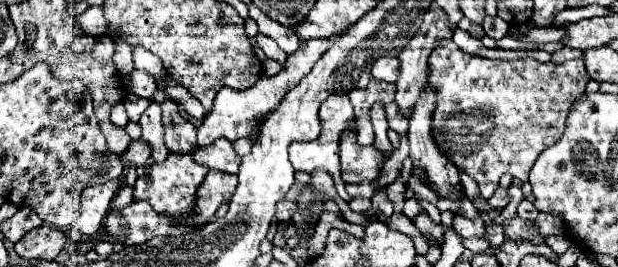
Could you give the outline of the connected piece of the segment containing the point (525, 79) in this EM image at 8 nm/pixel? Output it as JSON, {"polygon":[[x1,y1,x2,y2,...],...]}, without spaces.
{"polygon":[[441,41,443,45,437,47,431,57,429,57,429,67,431,67,431,75,429,75,429,83,437,89,437,109,433,113,433,137,437,141,437,145,441,147,441,151,461,169,465,169,465,173,469,173,477,183,479,183,479,193,483,199,489,199,495,189,499,187,499,179,501,175,509,173,515,179,519,179,521,183,529,181,529,171,533,167,533,163,537,161,537,157,551,147,553,143,557,143,557,139,561,139,561,135,565,133,565,119,569,109,573,107,573,101,577,101,577,97,581,97,585,93,586,85,589,83,590,77,585,71,585,63,583,59,577,61,567,61,567,63,539,63,535,59,517,59,517,61,501,61,501,59,487,59,487,57,479,57,479,55,469,55,465,51,461,51,453,41]]}

